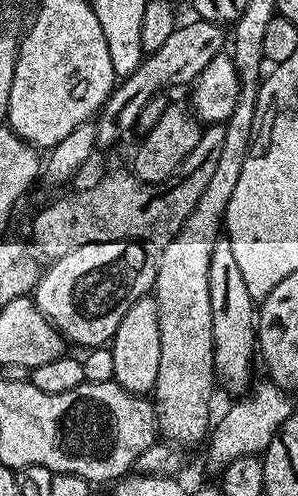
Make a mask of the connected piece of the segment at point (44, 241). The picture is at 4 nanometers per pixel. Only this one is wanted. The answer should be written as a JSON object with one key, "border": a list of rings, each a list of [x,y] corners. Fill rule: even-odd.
{"border":[[[221,124],[203,128],[201,142],[183,160],[178,170],[164,183],[145,184],[127,171],[107,175],[99,182],[69,194],[39,211],[33,220],[30,256],[40,266],[50,266],[69,254],[69,250],[80,246],[95,245],[97,242],[134,240],[149,246],[162,246],[180,232],[181,226],[197,198],[205,191],[225,142],[225,130]]]}

